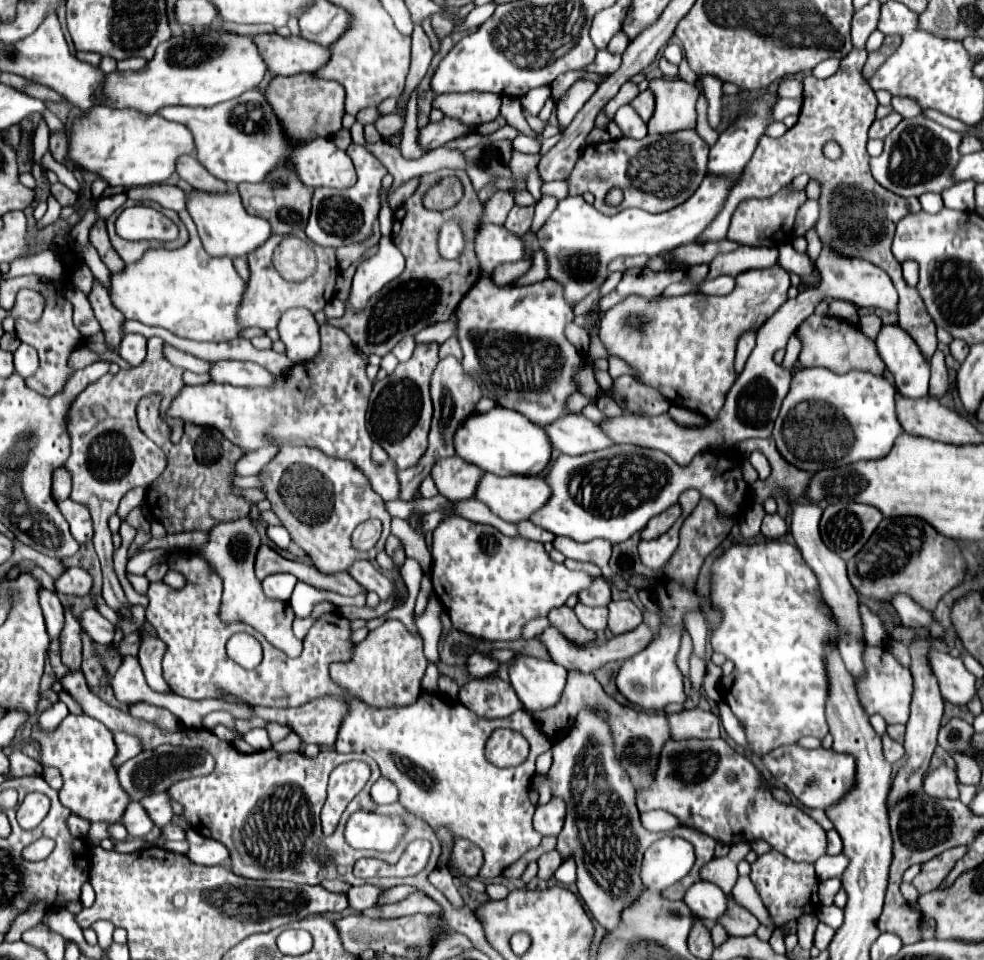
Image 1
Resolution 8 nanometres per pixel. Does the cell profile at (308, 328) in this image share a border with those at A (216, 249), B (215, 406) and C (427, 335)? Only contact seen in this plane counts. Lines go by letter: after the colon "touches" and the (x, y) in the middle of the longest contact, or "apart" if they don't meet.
A: apart
B: touches (319, 353)
C: apart

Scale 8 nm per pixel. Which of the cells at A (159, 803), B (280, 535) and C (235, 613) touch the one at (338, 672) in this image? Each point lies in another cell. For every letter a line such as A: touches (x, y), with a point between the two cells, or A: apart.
A: apart
B: apart
C: apart

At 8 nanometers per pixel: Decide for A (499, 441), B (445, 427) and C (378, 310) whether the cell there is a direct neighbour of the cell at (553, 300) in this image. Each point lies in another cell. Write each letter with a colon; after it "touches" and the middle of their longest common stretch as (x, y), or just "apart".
A: touches (522, 415)
B: touches (471, 376)
C: touches (466, 294)

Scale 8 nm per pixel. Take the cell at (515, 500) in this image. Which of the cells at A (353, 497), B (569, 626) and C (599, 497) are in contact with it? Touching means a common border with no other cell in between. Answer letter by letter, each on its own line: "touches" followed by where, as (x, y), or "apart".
A: apart
B: apart
C: touches (548, 498)

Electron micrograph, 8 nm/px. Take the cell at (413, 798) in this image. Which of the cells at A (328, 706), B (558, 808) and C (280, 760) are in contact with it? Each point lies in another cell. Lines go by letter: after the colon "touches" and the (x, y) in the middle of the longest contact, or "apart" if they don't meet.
A: touches (342, 722)
B: touches (534, 826)
C: touches (361, 752)

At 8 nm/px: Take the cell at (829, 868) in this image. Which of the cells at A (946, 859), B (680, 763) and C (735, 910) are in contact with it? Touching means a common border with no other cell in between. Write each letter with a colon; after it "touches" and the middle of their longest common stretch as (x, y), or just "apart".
A: apart
B: touches (819, 857)
C: apart

